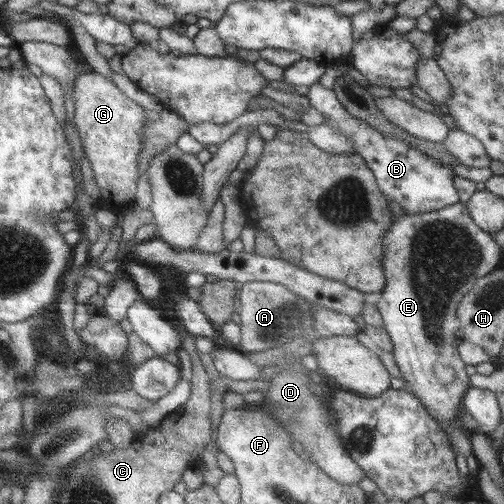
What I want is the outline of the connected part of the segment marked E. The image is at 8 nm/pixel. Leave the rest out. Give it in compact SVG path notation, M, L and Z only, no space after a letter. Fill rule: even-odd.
M456 203L452 206L428 212L404 213L396 218L391 215L391 224L381 239L385 286L381 289L381 297L374 304L379 311L382 328L389 336L392 344L390 353L397 365L401 379L409 386L409 392L417 397L422 406L435 412L433 420L441 426L445 433L448 424L455 425L462 409L460 404L465 391L470 387L469 378L465 375L465 363L458 355L458 346L463 340L461 326L457 320L456 308L461 298L473 286L473 283L489 274L502 264L503 254L499 250L493 236L479 229L471 219L465 204ZM437 364L453 368L453 380L444 383L437 379L433 369Z

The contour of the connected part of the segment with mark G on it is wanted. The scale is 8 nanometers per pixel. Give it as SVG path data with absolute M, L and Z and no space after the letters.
M93 70L74 78L72 103L76 133L99 189L96 203L99 209L120 218L124 209L134 206L139 175L137 161L142 147L142 128L146 122L145 110L129 100L111 81Z

